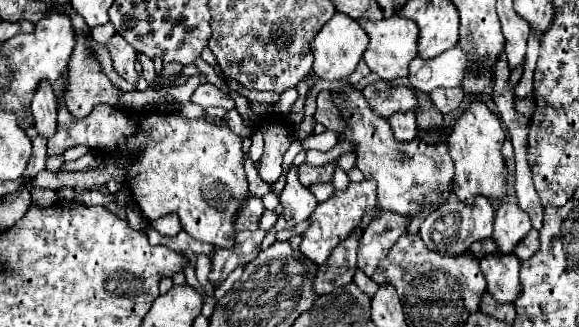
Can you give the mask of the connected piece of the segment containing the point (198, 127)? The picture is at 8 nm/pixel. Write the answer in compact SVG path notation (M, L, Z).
M96 105L92 113L84 119L74 119L68 109L58 109L58 131L52 139L48 139L48 155L62 155L74 143L84 143L88 147L98 147L104 157L120 157L124 153L136 155L138 159L126 173L126 183L132 189L132 195L144 213L146 219L154 221L160 217L160 211L176 211L182 221L182 229L198 241L210 243L214 247L234 247L234 215L238 215L238 207L246 201L248 181L244 173L244 151L242 137L232 133L228 127L218 127L214 123L202 119L182 119L178 113L162 115L162 113L132 113L132 111L116 111L112 105Z

